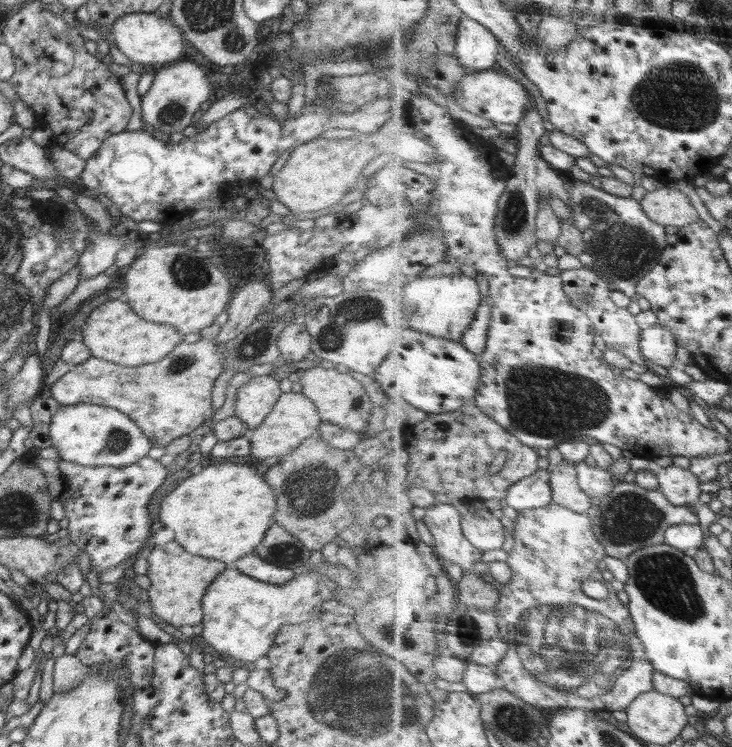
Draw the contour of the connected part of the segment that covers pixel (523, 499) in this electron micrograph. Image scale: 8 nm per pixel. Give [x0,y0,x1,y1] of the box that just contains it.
[507,467,554,511]

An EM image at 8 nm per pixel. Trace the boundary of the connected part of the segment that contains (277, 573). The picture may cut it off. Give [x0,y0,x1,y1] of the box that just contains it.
[231,552,295,585]

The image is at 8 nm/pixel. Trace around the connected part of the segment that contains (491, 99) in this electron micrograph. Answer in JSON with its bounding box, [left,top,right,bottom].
[450,69,534,124]

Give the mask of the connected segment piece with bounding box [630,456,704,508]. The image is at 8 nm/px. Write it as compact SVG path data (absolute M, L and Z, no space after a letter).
M631 456L631 468L637 473L639 470L649 470L656 473L660 481L659 490L662 491L670 502L677 506L701 505L702 496L701 478L690 469L680 466L660 466L654 459Z

